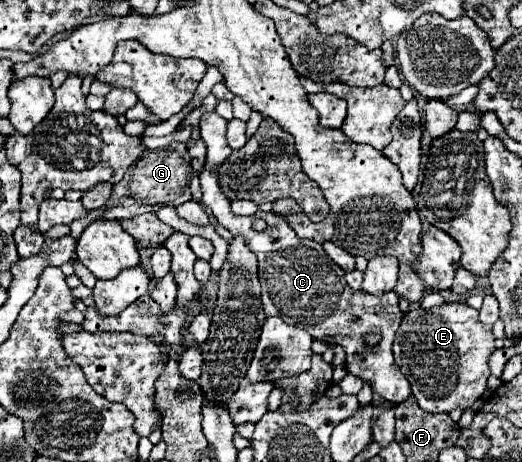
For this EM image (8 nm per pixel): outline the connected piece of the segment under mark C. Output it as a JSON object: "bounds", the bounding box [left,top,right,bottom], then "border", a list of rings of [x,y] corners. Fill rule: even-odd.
{"bounds":[199,113,411,405],"border":[[[205,113],[199,119],[199,131],[201,139],[207,143],[207,163],[205,171],[199,175],[201,187],[203,187],[203,205],[209,213],[215,215],[215,219],[227,227],[233,235],[245,235],[247,247],[257,255],[259,259],[259,279],[261,279],[261,301],[265,307],[265,315],[281,317],[287,325],[295,325],[305,329],[313,341],[321,341],[327,345],[341,345],[347,359],[345,369],[347,373],[367,381],[375,393],[379,393],[385,401],[397,405],[403,403],[411,395],[409,381],[401,375],[399,367],[395,365],[391,345],[395,339],[395,331],[403,319],[403,313],[399,311],[399,299],[395,291],[389,291],[387,295],[375,297],[365,291],[353,291],[343,277],[341,267],[329,259],[329,255],[323,251],[323,247],[311,239],[301,239],[297,233],[279,217],[273,213],[257,211],[253,217],[239,217],[231,211],[229,199],[221,193],[219,181],[217,181],[217,167],[231,155],[231,149],[225,141],[225,127],[227,121],[221,119],[217,113]],[[253,219],[265,219],[267,229],[265,231],[253,231],[251,223]],[[381,329],[381,343],[373,349],[365,347],[363,339],[369,331]]]}

